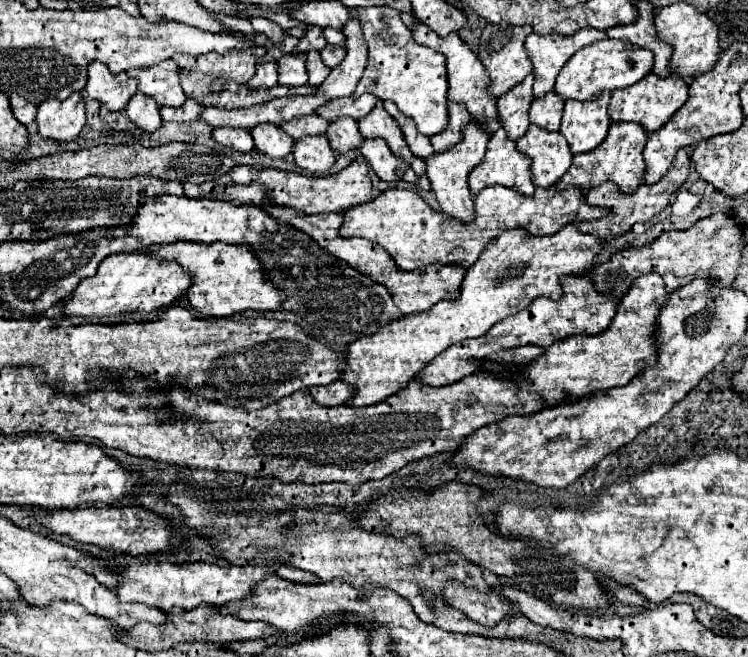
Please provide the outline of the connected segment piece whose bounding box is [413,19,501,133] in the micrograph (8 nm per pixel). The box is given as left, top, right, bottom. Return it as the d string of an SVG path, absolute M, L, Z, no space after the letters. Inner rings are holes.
M415 19L415 27L413 27L413 39L421 45L427 45L439 53L445 55L447 59L447 81L449 81L449 97L455 99L455 103L465 103L469 113L473 115L475 121L479 121L489 133L493 133L495 129L501 127L499 119L497 119L497 107L495 107L495 99L489 95L489 75L483 67L483 63L477 59L477 55L469 49L467 43L463 43L459 39L457 33L449 33L447 37L439 37L435 31L431 31L429 27L425 27L419 19Z

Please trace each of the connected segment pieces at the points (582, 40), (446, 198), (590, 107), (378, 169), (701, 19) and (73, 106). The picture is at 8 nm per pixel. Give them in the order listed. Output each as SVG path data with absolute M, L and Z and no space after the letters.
M585 27L577 31L573 37L565 35L537 35L531 33L525 39L525 49L533 61L535 69L535 83L533 91L535 97L543 97L547 91L553 89L555 79L561 71L561 67L585 45L591 45L595 41L607 39L605 31L597 31L593 27Z
M471 121L463 129L463 141L457 147L433 153L433 157L427 159L427 175L429 175L429 181L431 181L431 187L439 201L441 211L451 217L463 219L465 223L473 219L473 199L467 187L467 175L477 167L477 163L481 163L487 149L487 141L489 141L489 133L481 131L481 127L477 127L477 123Z
M603 91L597 99L565 101L561 119L561 135L565 135L571 153L585 153L595 149L607 135L611 119L607 115L611 91Z
M365 139L365 143L359 147L359 153L373 167L377 177L387 183L391 181L415 183L417 181L417 175L411 169L411 165L399 159L397 155L393 155L393 151L387 147L383 139Z
M677 1L673 5L663 7L655 15L655 27L657 27L657 35L673 47L671 67L677 75L695 77L695 75L707 73L715 67L715 63L723 51L719 45L719 27L705 13L697 11L695 7L691 7L685 1Z
M77 91L65 101L47 99L37 111L39 135L57 141L73 141L85 125L85 103L83 95Z

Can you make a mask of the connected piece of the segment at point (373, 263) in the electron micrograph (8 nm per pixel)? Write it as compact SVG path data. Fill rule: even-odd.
M339 237L335 241L335 245L329 247L329 253L337 255L337 259L349 263L353 269L367 273L375 283L385 285L389 289L389 293L393 295L393 301L401 309L403 315L429 311L435 303L439 303L443 299L457 299L459 287L461 287L461 281L463 281L463 275L465 275L463 267L441 265L441 263L433 263L433 265L427 265L413 271L399 269L389 259L387 251L381 251L380 245L365 241L365 239L343 239L343 237Z

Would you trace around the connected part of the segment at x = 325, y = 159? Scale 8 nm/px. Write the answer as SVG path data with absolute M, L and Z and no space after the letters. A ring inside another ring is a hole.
M315 135L295 141L291 155L295 163L311 175L325 175L335 163L335 153L329 147L325 135Z

